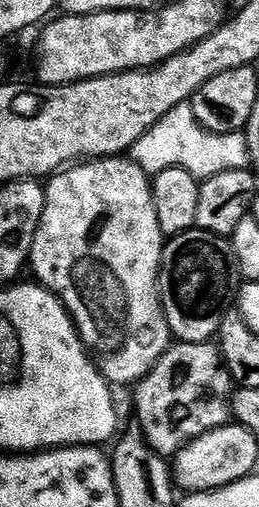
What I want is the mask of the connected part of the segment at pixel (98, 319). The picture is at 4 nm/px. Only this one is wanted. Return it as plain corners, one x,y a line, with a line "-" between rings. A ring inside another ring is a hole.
108,156
105,160
91,160
79,163
77,166
67,167
65,170
49,177
45,185
46,208
43,210
42,221
39,229
36,230
34,248
31,250
29,263
34,266
37,283
45,286
47,290
54,293
61,300
66,311
69,312
74,327
77,328
82,342
86,346
86,351
90,353
98,371
105,378
107,384
117,386
117,384
129,384
134,386
139,381
145,379
147,375
157,366
161,358
169,353
172,347
172,333
170,323
166,317
164,307
164,296
158,293
158,271
162,268
162,239
164,233
162,223
158,217
158,208
154,204
154,194
152,191
152,180
140,165
134,163
130,158
122,156

